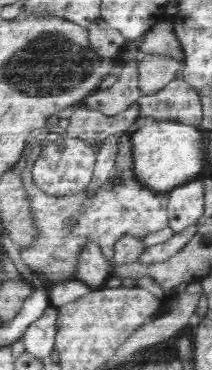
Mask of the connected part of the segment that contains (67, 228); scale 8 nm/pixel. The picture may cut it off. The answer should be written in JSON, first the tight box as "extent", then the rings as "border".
{"extent":[20,143,169,285],"border":[[[42,143],[38,146],[36,146],[34,149],[32,149],[31,154],[29,155],[27,159],[27,163],[25,168],[21,171],[22,180],[24,180],[24,186],[26,186],[26,190],[28,190],[28,198],[30,198],[30,206],[32,206],[32,209],[30,209],[30,212],[32,212],[32,216],[34,216],[34,222],[36,222],[36,228],[40,230],[40,235],[38,235],[38,239],[34,241],[34,245],[30,245],[30,247],[24,247],[20,251],[20,255],[22,258],[22,261],[32,270],[32,272],[35,274],[36,277],[40,278],[44,282],[48,283],[48,285],[54,285],[54,284],[62,284],[66,283],[72,279],[75,278],[76,271],[78,269],[77,265],[77,257],[78,254],[81,252],[81,249],[88,243],[88,242],[96,242],[98,243],[98,246],[100,246],[100,249],[102,250],[102,253],[104,254],[104,257],[111,261],[114,255],[114,246],[116,241],[119,240],[119,237],[122,237],[124,234],[132,235],[134,237],[138,237],[138,239],[142,239],[145,235],[148,235],[149,233],[154,233],[156,231],[160,231],[161,229],[164,229],[165,227],[169,227],[169,215],[167,212],[167,205],[168,205],[168,193],[162,191],[162,193],[158,193],[157,191],[152,191],[151,189],[148,189],[133,176],[132,174],[129,174],[128,176],[132,176],[132,179],[126,179],[126,181],[123,181],[123,179],[117,179],[112,178],[111,181],[108,183],[108,185],[104,185],[100,191],[96,191],[96,193],[86,193],[85,191],[80,191],[78,193],[74,193],[72,195],[67,196],[52,196],[44,193],[33,181],[33,163],[36,161],[38,155],[40,155],[41,148],[45,144]]]}

